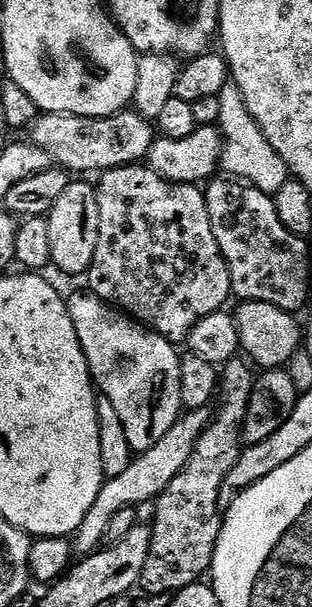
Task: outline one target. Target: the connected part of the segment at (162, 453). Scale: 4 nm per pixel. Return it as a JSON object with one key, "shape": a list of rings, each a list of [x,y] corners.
{"shape":[[[209,408],[191,409],[183,412],[172,427],[168,427],[168,435],[156,443],[147,453],[139,453],[134,462],[115,477],[103,480],[100,495],[96,495],[96,503],[92,503],[88,515],[84,515],[84,523],[80,523],[76,536],[72,541],[72,549],[75,554],[89,555],[99,548],[104,542],[104,531],[108,531],[108,523],[112,523],[112,515],[121,509],[133,509],[142,507],[142,504],[153,502],[184,471],[184,463],[192,459],[192,451],[196,451],[196,443],[200,435],[210,426],[212,413]]]}

